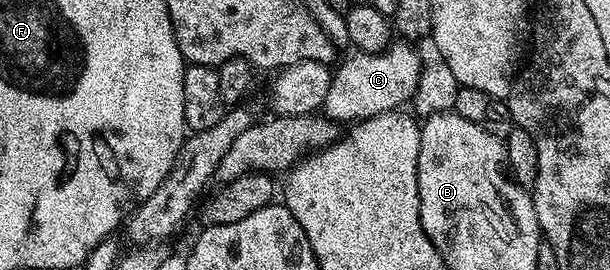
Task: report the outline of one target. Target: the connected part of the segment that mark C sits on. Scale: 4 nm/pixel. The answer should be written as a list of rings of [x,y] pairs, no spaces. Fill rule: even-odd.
[[[393,42],[383,52],[353,51],[351,55],[344,61],[341,59],[332,72],[330,90],[326,90],[322,109],[329,120],[355,122],[383,112],[395,112],[415,97],[420,77],[420,54],[411,43]]]

